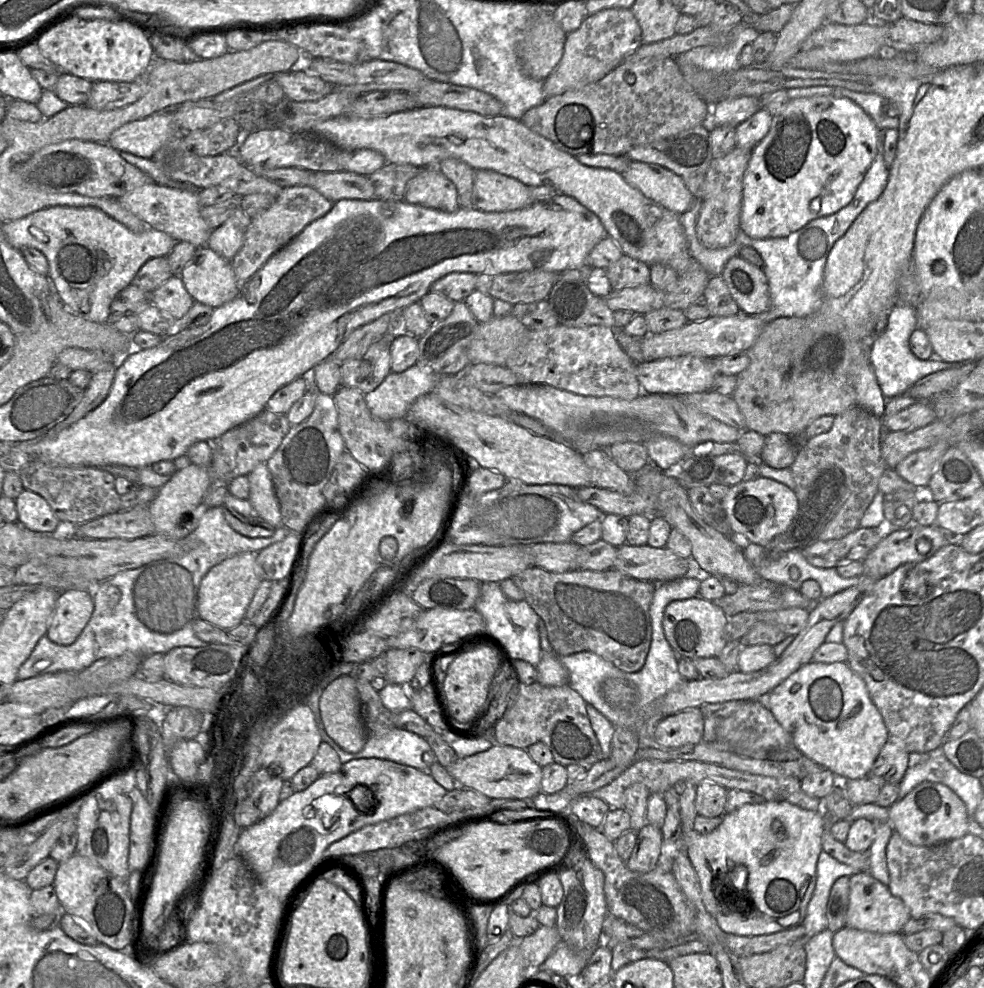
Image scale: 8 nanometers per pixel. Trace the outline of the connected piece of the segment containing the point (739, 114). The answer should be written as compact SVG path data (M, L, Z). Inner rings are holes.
M742 96L723 100L715 105L702 126L711 132L718 126L737 127L762 108L760 98Z

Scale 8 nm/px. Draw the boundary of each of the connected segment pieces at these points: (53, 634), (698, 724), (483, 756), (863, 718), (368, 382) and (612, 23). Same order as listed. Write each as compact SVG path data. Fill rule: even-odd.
M69 589L60 592L47 637L58 645L71 645L87 625L93 610L92 591Z
M692 707L663 718L656 726L653 739L663 747L681 747L703 740L705 717L699 707Z
M494 743L486 751L458 758L446 769L459 786L477 790L491 799L524 799L541 792L543 767L538 765L523 748Z
M811 661L803 665L766 695L765 706L790 734L793 745L799 751L830 770L840 780L867 777L882 747L890 738L864 680L846 662L826 664Z
M383 336L356 359L347 359L340 365L342 385L367 394L376 389L391 372L390 336Z
M610 8L587 15L576 30L567 34L561 60L543 80L544 99L601 80L641 44L642 31L631 9Z

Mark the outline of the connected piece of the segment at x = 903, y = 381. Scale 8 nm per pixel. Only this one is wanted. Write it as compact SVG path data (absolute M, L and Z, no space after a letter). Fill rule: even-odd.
M895 305L889 313L885 330L874 337L871 347L871 362L881 391L886 399L903 395L918 380L937 371L960 365L948 363L937 357L921 360L910 350L909 340L912 332L918 327L916 307Z

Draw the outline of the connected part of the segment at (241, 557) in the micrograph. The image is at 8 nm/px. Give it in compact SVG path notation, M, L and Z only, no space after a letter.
M243 552L227 558L208 571L199 587L199 619L221 628L233 628L244 619L246 610L262 581L256 557L257 552Z

